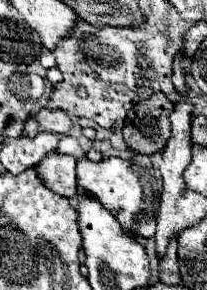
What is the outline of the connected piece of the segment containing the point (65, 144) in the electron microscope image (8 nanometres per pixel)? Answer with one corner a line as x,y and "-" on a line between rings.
61,136
59,140
59,146
57,146
57,152
59,154
67,154
67,156
73,156
75,160
85,160
87,154
83,152
81,144
73,138
73,136

